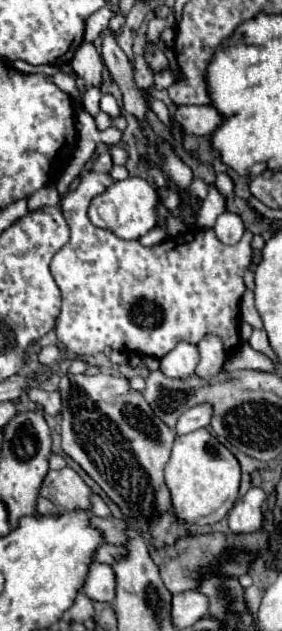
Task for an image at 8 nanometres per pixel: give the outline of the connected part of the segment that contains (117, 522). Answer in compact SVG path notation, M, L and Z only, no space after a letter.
M91 517L89 519L91 527L99 529L103 533L103 539L105 543L113 543L113 545L119 545L119 543L125 543L125 521L123 519L115 519L115 517L109 517L109 519L101 519L101 517Z

